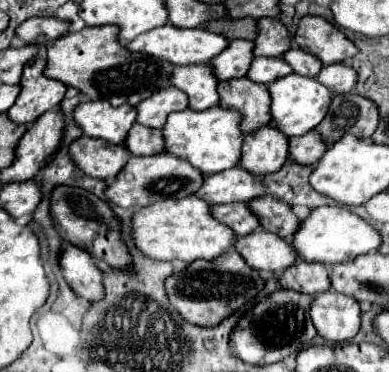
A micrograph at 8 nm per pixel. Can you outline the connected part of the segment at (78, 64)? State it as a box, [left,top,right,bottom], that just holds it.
[44,27,174,105]

